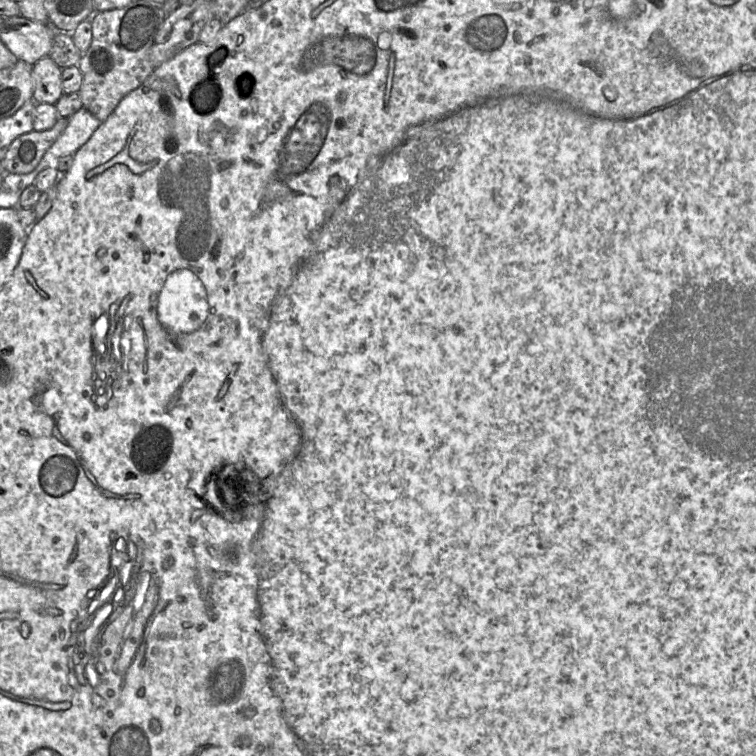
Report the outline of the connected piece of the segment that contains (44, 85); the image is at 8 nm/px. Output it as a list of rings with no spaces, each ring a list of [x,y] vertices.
[[[49,56],[32,65],[32,99],[35,103],[56,104],[63,95],[60,68]]]

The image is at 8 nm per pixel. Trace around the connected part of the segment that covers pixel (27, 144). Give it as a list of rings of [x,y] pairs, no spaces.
[[[58,116],[55,125],[45,131],[31,131],[17,137],[2,159],[3,173],[32,172],[47,150],[65,130],[68,118]]]

